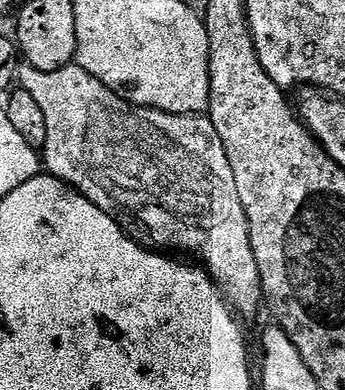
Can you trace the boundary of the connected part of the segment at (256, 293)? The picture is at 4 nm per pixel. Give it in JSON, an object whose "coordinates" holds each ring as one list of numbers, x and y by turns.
{"coordinates":[[27,63,21,64,18,85,30,91,46,118,42,165,51,176,72,186,90,199,90,203,106,211,106,215,114,218,121,229,144,248,173,254,189,253,197,257,200,260,197,262,208,270,208,276,224,294,224,300,241,318,252,317,262,309,264,292,260,286,254,247,250,247,246,211,242,211,234,171,230,171,226,147,222,139,218,139,211,117,199,113,163,113,131,105,110,91,106,83,94,79,94,75,75,63,58,71,38,71]]}

